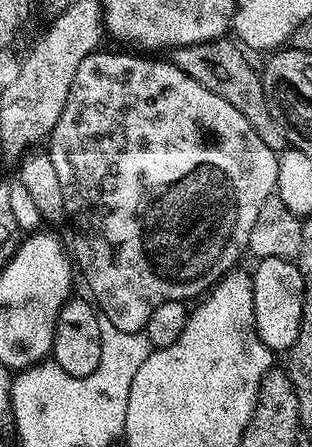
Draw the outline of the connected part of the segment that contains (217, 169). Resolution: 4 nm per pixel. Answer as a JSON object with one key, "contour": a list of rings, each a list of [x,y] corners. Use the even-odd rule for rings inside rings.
{"contour":[[[97,50],[82,58],[82,66],[78,66],[74,74],[66,106],[54,126],[52,135],[47,137],[46,151],[50,162],[54,162],[58,182],[62,182],[64,211],[70,217],[70,224],[72,220],[73,226],[76,227],[74,260],[79,271],[80,268],[84,271],[89,290],[96,295],[95,303],[99,311],[106,318],[110,318],[110,322],[114,322],[118,330],[144,332],[150,314],[154,314],[158,306],[171,300],[191,301],[191,296],[199,297],[207,293],[212,285],[217,284],[223,276],[227,276],[237,267],[236,259],[242,254],[245,255],[248,239],[254,230],[254,222],[258,222],[258,214],[273,199],[276,191],[277,153],[258,138],[254,126],[250,126],[250,122],[230,102],[226,102],[216,93],[211,93],[167,59],[147,60],[144,56],[127,56],[124,52],[104,51]]]}

